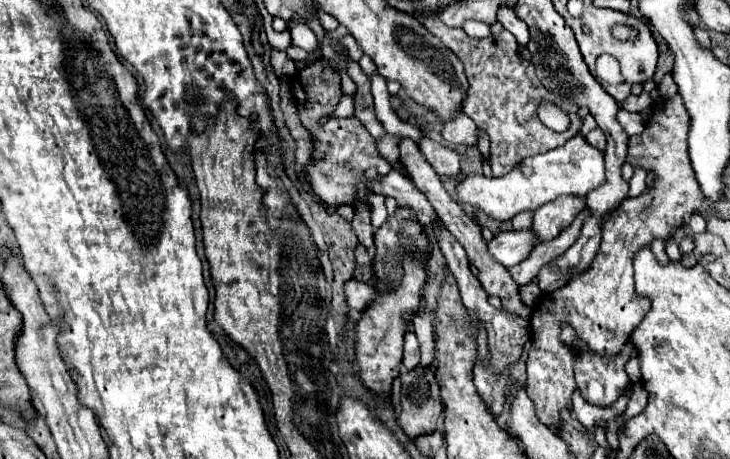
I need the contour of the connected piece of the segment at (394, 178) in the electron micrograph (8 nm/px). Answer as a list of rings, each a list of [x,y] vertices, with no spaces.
[[[393,168],[387,176],[381,176],[379,184],[371,184],[367,180],[365,180],[365,184],[375,194],[385,194],[385,196],[395,198],[399,206],[411,206],[413,212],[417,214],[417,220],[425,228],[435,228],[437,224],[441,224],[431,202],[427,202],[427,196],[423,192],[419,192],[405,174],[399,174],[399,170]]]

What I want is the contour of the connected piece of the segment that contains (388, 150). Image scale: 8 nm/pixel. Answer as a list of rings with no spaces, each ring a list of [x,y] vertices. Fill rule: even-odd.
[[[390,135],[377,140],[377,150],[383,158],[394,166],[399,159],[399,136]]]

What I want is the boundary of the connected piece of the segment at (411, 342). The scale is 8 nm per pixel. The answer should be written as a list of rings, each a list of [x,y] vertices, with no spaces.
[[[407,332],[405,336],[405,354],[403,354],[403,366],[407,370],[413,370],[419,364],[419,342],[413,332]]]

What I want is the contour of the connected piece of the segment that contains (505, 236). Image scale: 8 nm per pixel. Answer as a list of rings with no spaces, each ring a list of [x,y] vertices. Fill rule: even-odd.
[[[511,230],[511,232],[501,232],[499,236],[495,236],[491,242],[487,242],[487,248],[497,262],[509,268],[523,262],[523,258],[527,258],[527,254],[537,244],[539,242],[535,242],[535,236],[531,234],[531,230],[519,230],[519,232]]]

